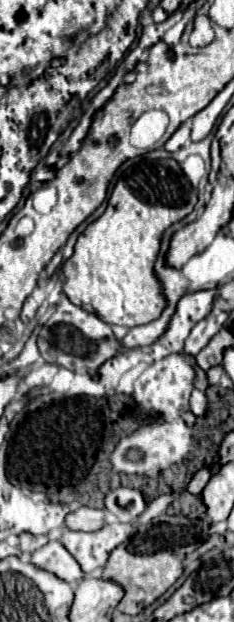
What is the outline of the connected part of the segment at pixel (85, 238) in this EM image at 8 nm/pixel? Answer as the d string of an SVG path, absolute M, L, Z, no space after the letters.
M157 159L157 161L139 161L131 171L121 173L119 181L109 197L105 213L93 221L85 233L79 235L75 243L75 253L69 261L63 263L65 275L65 295L85 307L89 313L95 313L101 321L109 325L127 325L137 327L145 325L153 319L159 319L163 309L167 307L167 297L163 293L163 285L155 275L155 261L161 249L161 235L173 223L185 219L193 207L197 205L199 191L189 183L183 169L175 159Z

